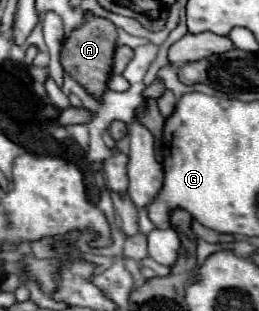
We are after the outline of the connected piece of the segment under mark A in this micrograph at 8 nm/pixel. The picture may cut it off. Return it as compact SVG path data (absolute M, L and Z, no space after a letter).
M87 16L85 24L73 30L63 48L61 48L61 64L63 68L81 84L89 94L101 96L107 80L111 76L111 66L113 66L113 54L115 54L115 40L117 40L117 28L105 20L105 18L95 18Z

